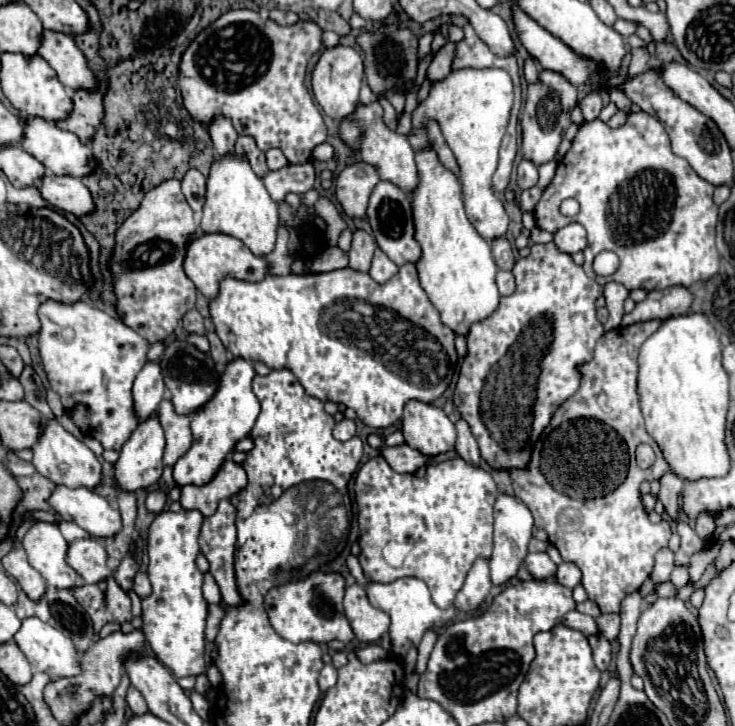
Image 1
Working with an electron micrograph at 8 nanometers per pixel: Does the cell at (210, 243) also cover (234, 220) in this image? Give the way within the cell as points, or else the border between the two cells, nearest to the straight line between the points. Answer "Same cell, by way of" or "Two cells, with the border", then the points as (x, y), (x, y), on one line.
Two cells, with the border (201, 234), (228, 234), (233, 236), (233, 238), (241, 240), (255, 256), (265, 257)

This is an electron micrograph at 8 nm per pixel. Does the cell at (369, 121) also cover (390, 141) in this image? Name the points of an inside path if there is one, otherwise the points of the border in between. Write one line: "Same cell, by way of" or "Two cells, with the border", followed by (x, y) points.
Same cell, by way of (393, 139)

